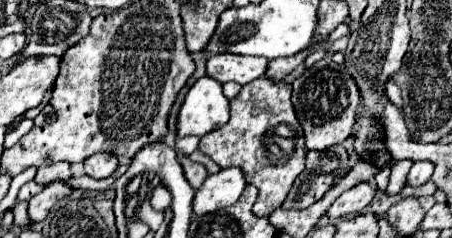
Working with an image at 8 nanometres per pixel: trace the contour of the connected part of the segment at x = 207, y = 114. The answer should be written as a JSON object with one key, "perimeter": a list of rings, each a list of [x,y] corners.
{"perimeter":[[[200,77],[184,97],[178,113],[178,137],[206,135],[222,127],[230,117],[230,103],[222,95],[222,85],[210,77]]]}

